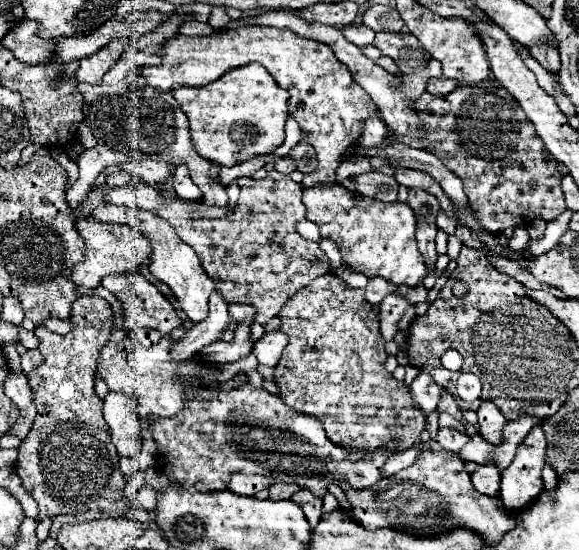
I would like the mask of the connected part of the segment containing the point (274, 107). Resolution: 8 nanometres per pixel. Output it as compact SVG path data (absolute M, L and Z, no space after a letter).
M262 65L232 69L206 87L176 87L174 99L190 121L190 135L198 155L210 163L232 167L256 155L272 153L284 143L290 97Z

